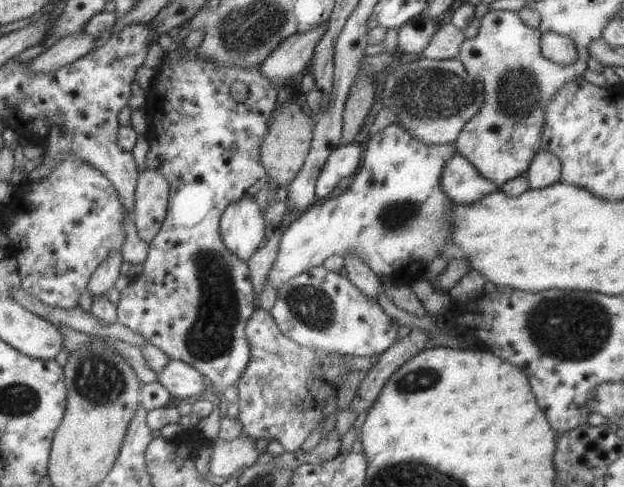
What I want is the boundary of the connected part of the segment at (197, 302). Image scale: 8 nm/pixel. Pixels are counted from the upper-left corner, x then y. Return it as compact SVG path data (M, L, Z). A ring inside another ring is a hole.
M183 45L180 47L180 53L171 51L171 53L165 52L161 58L161 71L157 71L157 83L155 83L155 91L159 93L159 115L163 115L163 119L169 119L169 121L163 121L163 123L149 124L145 131L146 141L149 144L147 151L146 167L150 170L160 173L161 176L165 176L165 179L169 184L169 201L167 204L167 213L159 231L153 236L153 239L148 243L148 250L146 258L141 264L141 272L139 275L135 275L131 278L130 283L119 294L119 302L116 306L116 322L119 325L125 326L133 333L142 335L149 344L157 349L160 349L170 360L177 359L179 361L191 365L193 369L196 369L203 379L211 385L213 391L223 391L229 385L236 385L236 381L241 377L244 367L250 358L250 347L246 340L244 327L248 317L254 312L253 304L253 291L251 281L249 279L249 269L247 268L247 262L240 260L237 256L234 256L221 241L219 233L219 220L222 211L227 204L240 200L245 196L253 196L259 189L263 189L263 185L266 184L267 174L264 172L263 166L259 163L259 147L261 147L261 141L267 133L267 120L272 112L272 109L276 106L277 97L275 96L275 87L259 72L259 65L251 68L231 68L231 66L219 66L219 63L214 61L204 61L200 59L195 53L195 57L191 58L188 53L188 57L183 59L182 57ZM234 81L240 81L245 84L248 89L245 99L237 101L233 99L233 96L229 94L229 88Z

